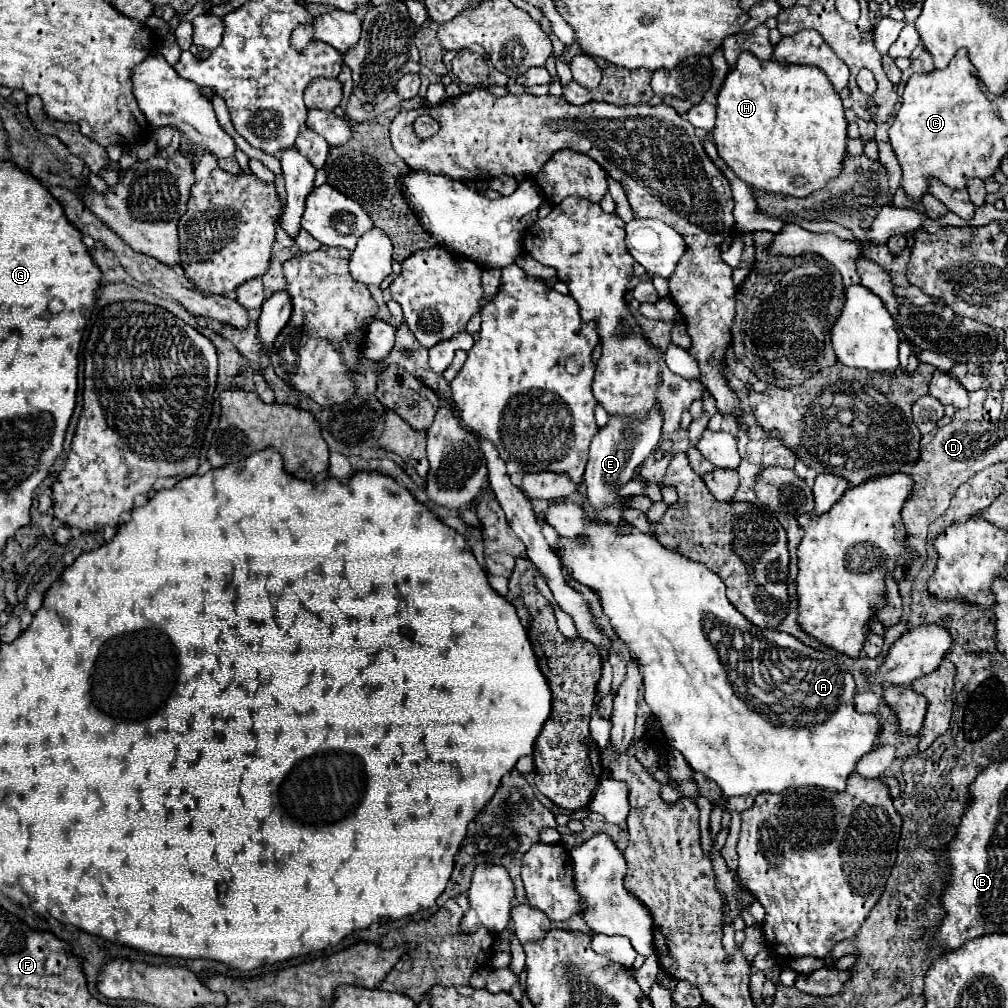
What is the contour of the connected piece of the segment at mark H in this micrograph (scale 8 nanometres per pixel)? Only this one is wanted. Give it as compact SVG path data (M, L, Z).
M743 52L717 96L713 138L719 156L749 186L805 198L843 170L847 118L839 94L821 68L757 60Z

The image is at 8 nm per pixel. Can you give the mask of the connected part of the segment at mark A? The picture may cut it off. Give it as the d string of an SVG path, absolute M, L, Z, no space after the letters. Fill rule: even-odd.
M551 502L549 508L545 510L545 522L555 528L555 532L559 534L559 542L557 542L557 550L559 550L559 558L563 562L563 570L573 578L577 580L579 584L591 588L599 600L601 600L601 608L603 608L603 614L609 618L615 634L619 640L625 642L627 650L631 652L635 664L639 666L641 670L641 676L643 676L643 690L645 690L645 702L647 706L651 708L651 714L655 718L659 718L661 722L661 730L665 734L665 738L669 740L669 744L679 750L687 764L695 770L695 772L701 772L705 774L707 778L711 778L719 788L721 788L721 800L717 800L717 804L713 804L713 810L711 810L711 818L709 818L709 832L711 832L711 860L713 860L713 872L715 872L715 886L717 886L717 892L723 896L723 900L727 902L727 924L723 926L723 946L727 950L727 954L733 954L737 944L735 944L735 930L733 930L733 922L741 916L739 912L739 902L737 902L737 888L739 888L739 880L737 880L737 874L733 870L727 868L723 856L719 850L713 848L713 842L715 842L715 836L721 832L721 824L715 824L721 820L723 812L725 812L725 804L729 798L733 796L755 796L755 794L761 794L761 792L781 792L785 788L799 788L799 786L821 786L821 788L829 788L833 792L843 792L845 790L845 780L847 776L855 770L855 762L865 756L867 752L871 752L871 748L875 746L875 740L877 740L877 734L879 734L879 720L873 716L873 714L859 714L853 706L853 694L855 694L855 682L849 674L847 668L839 666L839 664L833 664L831 662L831 652L825 652L825 650L813 650L805 644L801 644L797 638L785 634L785 632L779 632L779 630L761 630L757 626L753 626L749 620L745 620L743 614L739 614L733 604L727 600L725 596L725 584L719 576L715 576L711 570L707 570L703 564L699 562L693 562L689 560L687 556L675 552L675 550L669 550L665 546L661 546L661 542L651 536L651 534L645 534L637 528L629 530L627 534L621 534L617 526L609 524L609 522L599 522L599 520L591 520L583 506L581 504L575 504L575 502Z

